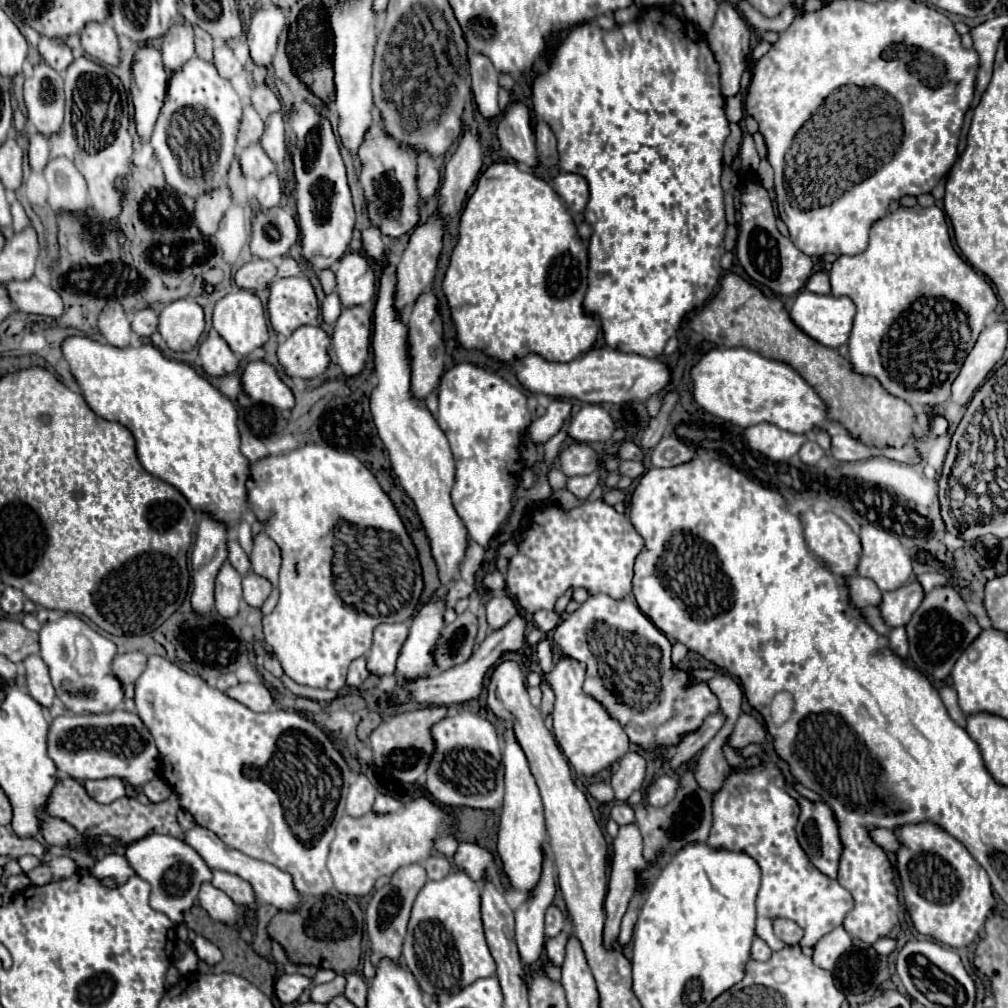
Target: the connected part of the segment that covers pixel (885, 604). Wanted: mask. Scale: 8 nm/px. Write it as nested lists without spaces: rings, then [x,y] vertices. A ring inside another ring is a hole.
[[[913,580],[911,584],[905,584],[893,592],[885,592],[879,608],[881,608],[881,614],[887,622],[887,626],[891,626],[891,628],[905,626],[909,622],[909,618],[913,616],[913,610],[917,610],[917,606],[921,606],[923,598],[925,598],[925,590],[921,588],[921,584],[917,580]]]

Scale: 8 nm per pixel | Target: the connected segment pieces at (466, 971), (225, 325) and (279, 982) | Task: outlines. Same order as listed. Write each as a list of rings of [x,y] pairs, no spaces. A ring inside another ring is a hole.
[[[457,870],[443,880],[425,882],[417,894],[403,944],[403,960],[425,994],[457,994],[475,980],[495,974],[481,918],[482,886],[482,882],[473,881]]]
[[[231,290],[227,296],[223,296],[215,308],[213,308],[213,330],[225,338],[229,348],[235,354],[249,354],[255,348],[263,346],[269,340],[267,334],[267,320],[265,320],[265,310],[261,300],[251,292],[251,290]]]
[[[279,974],[275,978],[275,996],[279,998],[279,1002],[283,1004],[289,1004],[289,1002],[295,1002],[299,998],[299,994],[309,988],[309,978],[301,976],[301,974]]]

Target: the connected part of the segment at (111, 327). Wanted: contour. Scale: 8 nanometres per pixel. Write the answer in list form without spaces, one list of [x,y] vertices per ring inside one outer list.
[[[107,302],[107,306],[103,308],[103,312],[99,316],[97,328],[99,328],[101,336],[107,340],[107,344],[117,346],[117,348],[129,346],[131,324],[119,302]]]

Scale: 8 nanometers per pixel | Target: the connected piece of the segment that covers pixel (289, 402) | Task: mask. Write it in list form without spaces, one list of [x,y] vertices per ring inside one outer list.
[[[263,360],[249,362],[241,374],[243,392],[261,404],[269,404],[273,408],[291,410],[295,406],[293,392],[281,382],[275,368]]]

